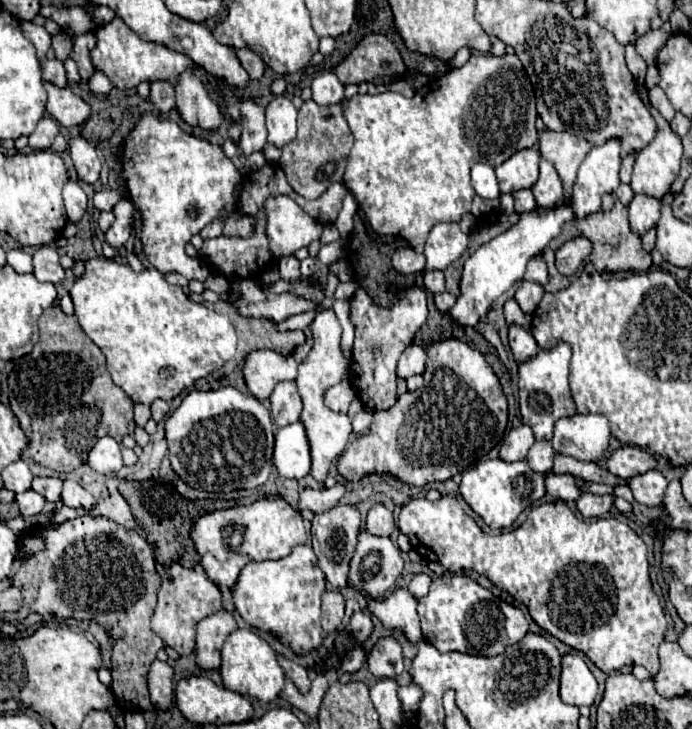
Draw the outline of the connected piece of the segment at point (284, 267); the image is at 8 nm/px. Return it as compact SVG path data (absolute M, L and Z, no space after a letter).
M286 256L278 262L278 270L280 270L280 276L288 282L296 282L300 280L300 260L296 256Z

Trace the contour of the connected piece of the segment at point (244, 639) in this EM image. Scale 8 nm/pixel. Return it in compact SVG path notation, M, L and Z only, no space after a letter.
M234 630L224 648L222 648L222 666L220 666L222 682L228 690L234 690L242 696L256 698L260 702L272 702L282 690L286 676L282 672L282 666L276 660L276 652L270 648L270 644L252 630Z

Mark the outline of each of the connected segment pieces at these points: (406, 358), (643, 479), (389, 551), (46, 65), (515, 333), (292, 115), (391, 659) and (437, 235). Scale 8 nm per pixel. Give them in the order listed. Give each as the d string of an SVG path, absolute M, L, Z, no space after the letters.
M410 344L398 362L398 376L400 378L410 378L414 374L422 374L426 364L426 350L418 344Z
M646 472L634 476L628 486L632 488L636 502L650 508L658 508L664 504L664 492L668 488L668 480L660 472Z
M364 530L358 534L358 544L350 560L348 580L350 580L350 586L364 598L382 598L394 586L396 578L402 572L402 566L404 566L404 560L400 556L400 550L392 544L390 538L378 538Z
M56 58L54 60L42 60L40 64L42 64L42 78L46 82L52 82L60 88L64 88L68 84L66 72L64 72L64 66L62 66L60 60L56 60Z
M510 326L510 350L516 360L530 360L534 352L538 352L538 344L530 330L524 330L520 326Z
M276 96L266 106L268 144L282 148L296 138L296 108L286 96Z
M394 636L378 638L368 654L368 670L376 678L396 678L404 670L402 646Z
M436 224L426 240L426 268L422 270L422 274L432 270L446 270L454 260L464 254L466 248L468 234L464 234L458 224Z

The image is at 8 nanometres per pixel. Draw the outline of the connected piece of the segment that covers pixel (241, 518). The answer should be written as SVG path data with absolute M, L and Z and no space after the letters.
M258 498L256 502L252 502L248 506L236 506L236 508L226 508L226 510L216 510L212 514L206 514L194 524L192 540L196 544L198 554L202 556L202 566L206 570L208 578L212 582L224 584L228 588L232 588L236 584L236 578L246 562L250 562L250 560L280 560L284 556L288 556L294 546L308 542L300 512L294 510L282 498Z

